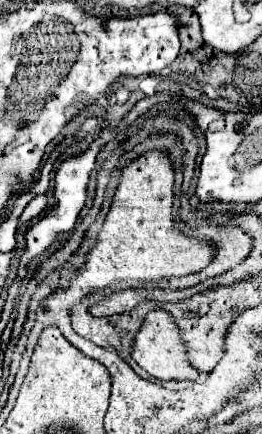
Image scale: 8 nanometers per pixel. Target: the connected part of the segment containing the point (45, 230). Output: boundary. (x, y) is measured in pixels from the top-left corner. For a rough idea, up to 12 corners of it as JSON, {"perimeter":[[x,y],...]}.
{"perimeter":[[112,128],[54,174],[54,206],[26,230],[18,270],[70,232]]}

